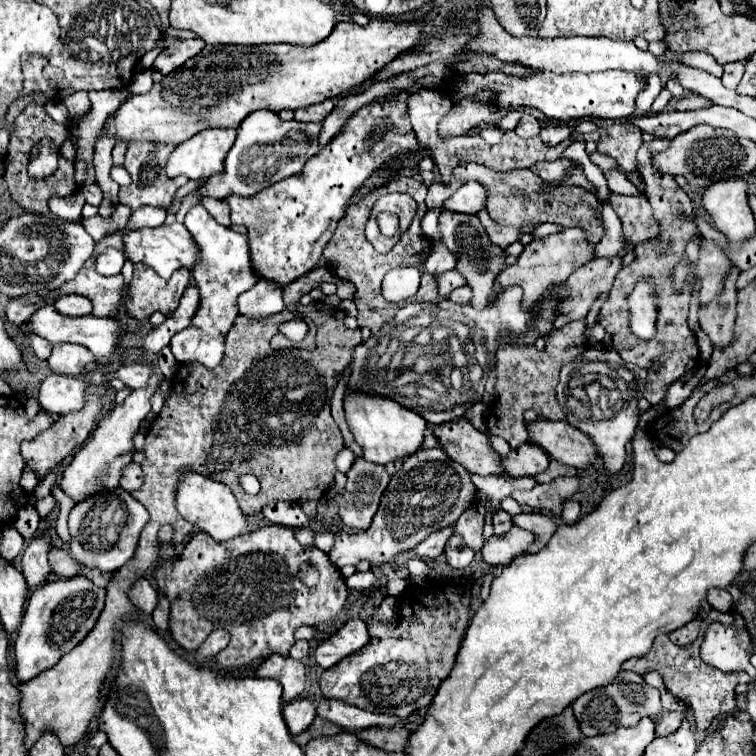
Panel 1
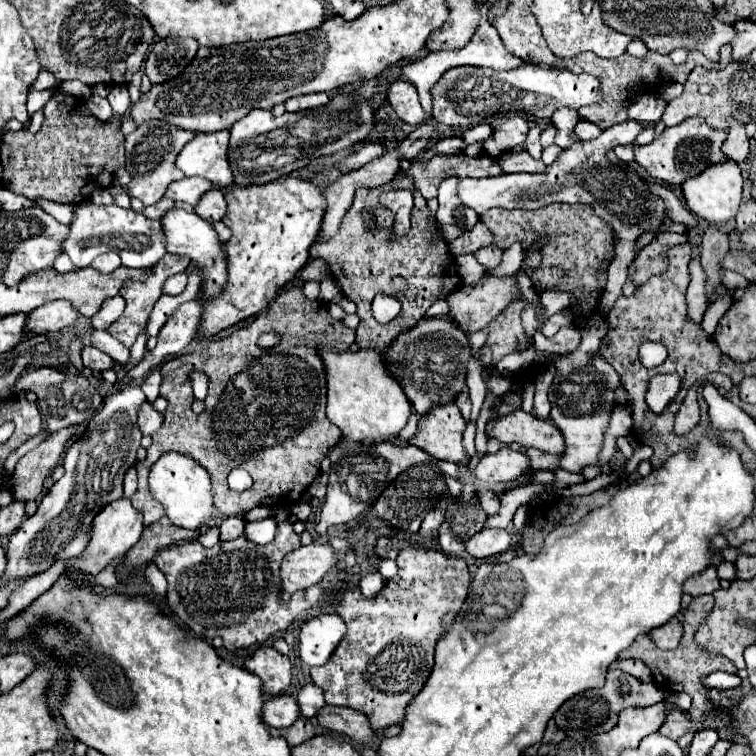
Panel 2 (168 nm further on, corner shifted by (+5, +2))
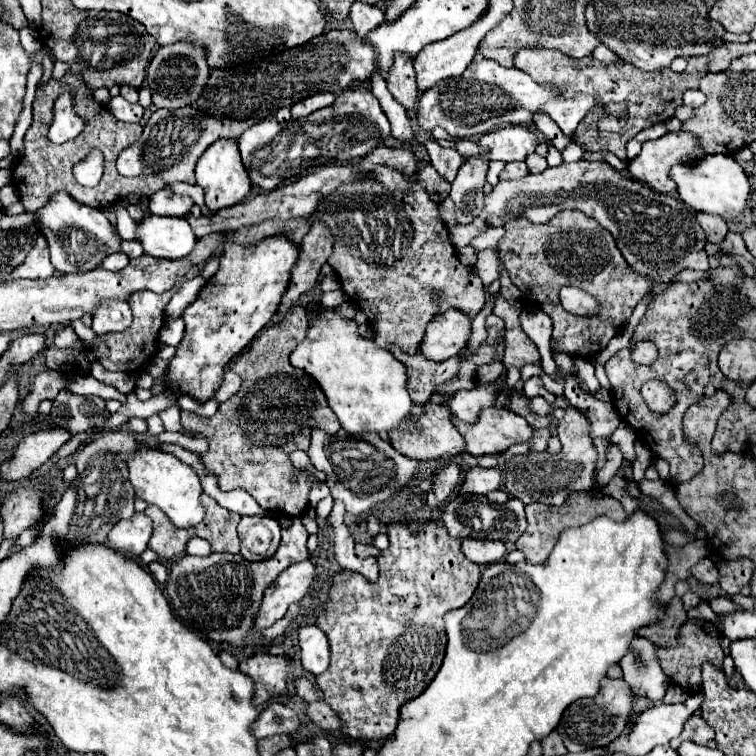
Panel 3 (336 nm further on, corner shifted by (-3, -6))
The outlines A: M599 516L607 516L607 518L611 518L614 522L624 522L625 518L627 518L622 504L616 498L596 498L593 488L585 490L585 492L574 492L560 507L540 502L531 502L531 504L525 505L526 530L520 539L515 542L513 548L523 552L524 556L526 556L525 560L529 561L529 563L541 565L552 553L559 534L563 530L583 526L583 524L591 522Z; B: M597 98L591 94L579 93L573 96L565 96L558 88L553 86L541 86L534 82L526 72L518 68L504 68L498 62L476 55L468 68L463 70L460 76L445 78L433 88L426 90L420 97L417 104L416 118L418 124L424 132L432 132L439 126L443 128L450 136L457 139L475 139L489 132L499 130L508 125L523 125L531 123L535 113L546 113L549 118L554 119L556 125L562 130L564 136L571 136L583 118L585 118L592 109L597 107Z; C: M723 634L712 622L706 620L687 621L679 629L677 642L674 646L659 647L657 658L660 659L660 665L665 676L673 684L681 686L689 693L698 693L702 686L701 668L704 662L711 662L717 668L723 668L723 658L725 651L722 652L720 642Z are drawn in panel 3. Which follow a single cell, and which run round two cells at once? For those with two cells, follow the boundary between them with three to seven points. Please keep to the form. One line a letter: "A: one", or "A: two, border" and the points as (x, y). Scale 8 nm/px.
A: one
B: one
C: one

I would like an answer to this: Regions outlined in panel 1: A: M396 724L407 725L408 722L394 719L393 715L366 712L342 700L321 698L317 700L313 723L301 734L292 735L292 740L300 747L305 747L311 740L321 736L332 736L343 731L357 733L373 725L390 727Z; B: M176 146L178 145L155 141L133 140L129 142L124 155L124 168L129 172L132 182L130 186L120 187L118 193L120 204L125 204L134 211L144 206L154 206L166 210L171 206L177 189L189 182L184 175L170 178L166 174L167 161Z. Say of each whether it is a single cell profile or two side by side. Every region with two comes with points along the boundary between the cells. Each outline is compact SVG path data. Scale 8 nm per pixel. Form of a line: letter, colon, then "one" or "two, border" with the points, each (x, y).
A: two, border (316, 717), (318, 716), (336, 723), (344, 730)
B: one

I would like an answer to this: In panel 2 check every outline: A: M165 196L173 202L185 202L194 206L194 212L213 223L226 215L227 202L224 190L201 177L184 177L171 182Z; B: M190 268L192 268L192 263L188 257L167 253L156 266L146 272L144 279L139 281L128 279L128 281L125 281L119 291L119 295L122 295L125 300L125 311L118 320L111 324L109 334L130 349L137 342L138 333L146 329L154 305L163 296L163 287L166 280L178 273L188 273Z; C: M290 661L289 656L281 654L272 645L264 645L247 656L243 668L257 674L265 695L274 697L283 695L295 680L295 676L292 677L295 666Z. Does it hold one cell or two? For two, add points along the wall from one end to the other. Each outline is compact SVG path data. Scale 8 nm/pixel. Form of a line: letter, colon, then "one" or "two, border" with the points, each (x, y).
A: two, border (219, 189), (208, 190), (199, 199), (196, 206)
B: one
C: one

